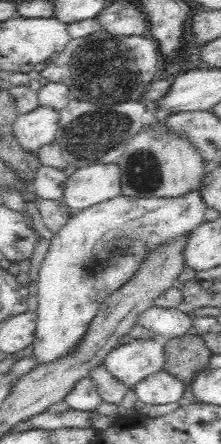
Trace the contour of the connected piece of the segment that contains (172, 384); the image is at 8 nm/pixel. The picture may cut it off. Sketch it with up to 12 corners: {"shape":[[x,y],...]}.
{"shape":[[162,370],[132,388],[144,404],[178,402],[187,383]]}

